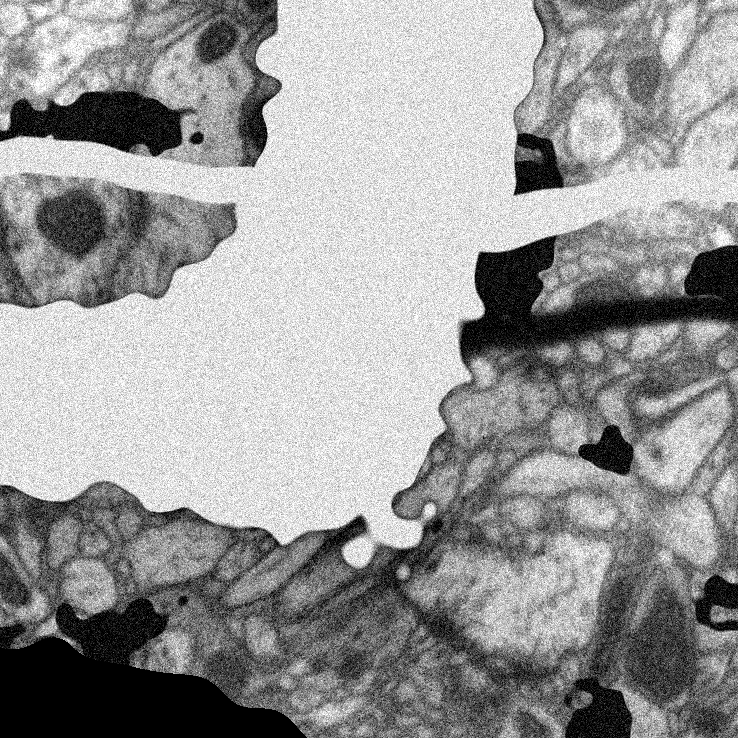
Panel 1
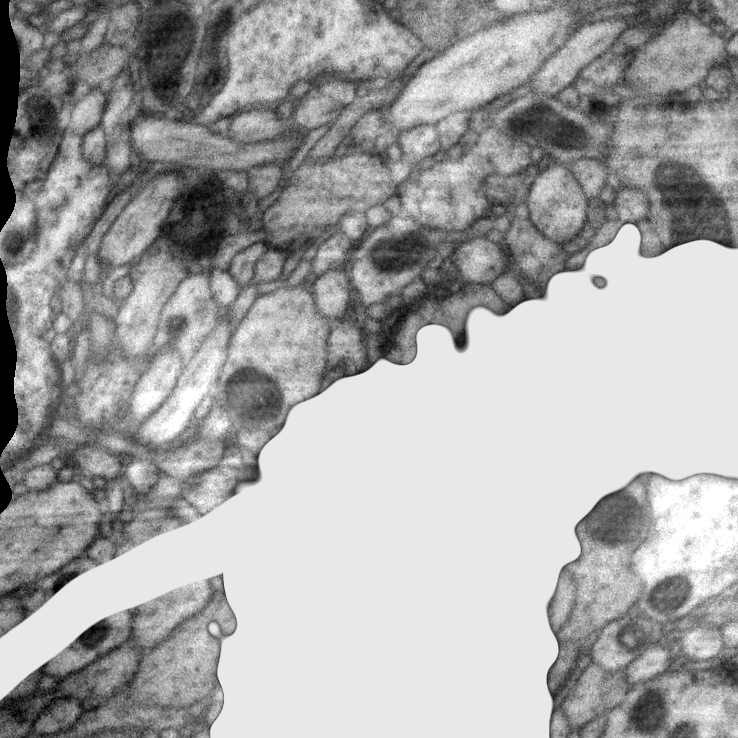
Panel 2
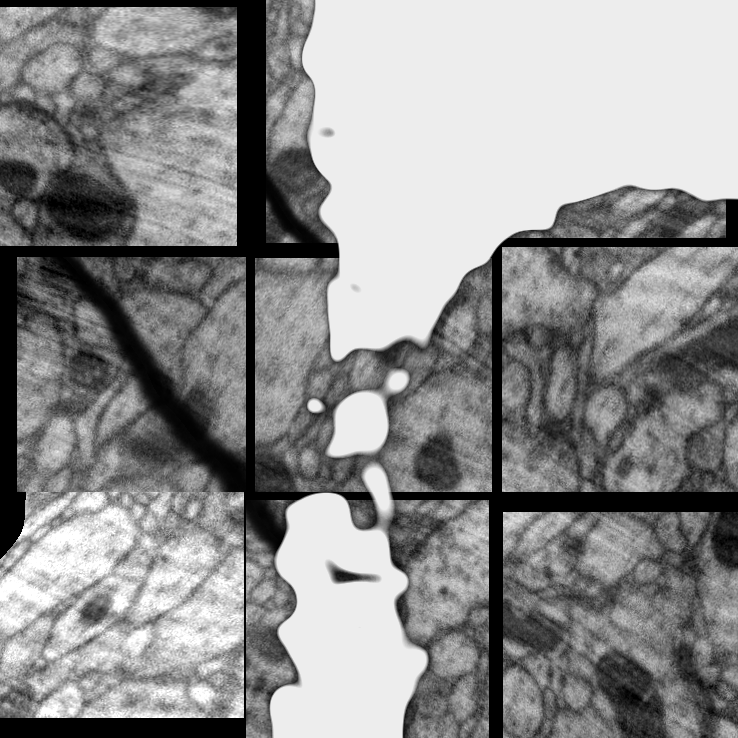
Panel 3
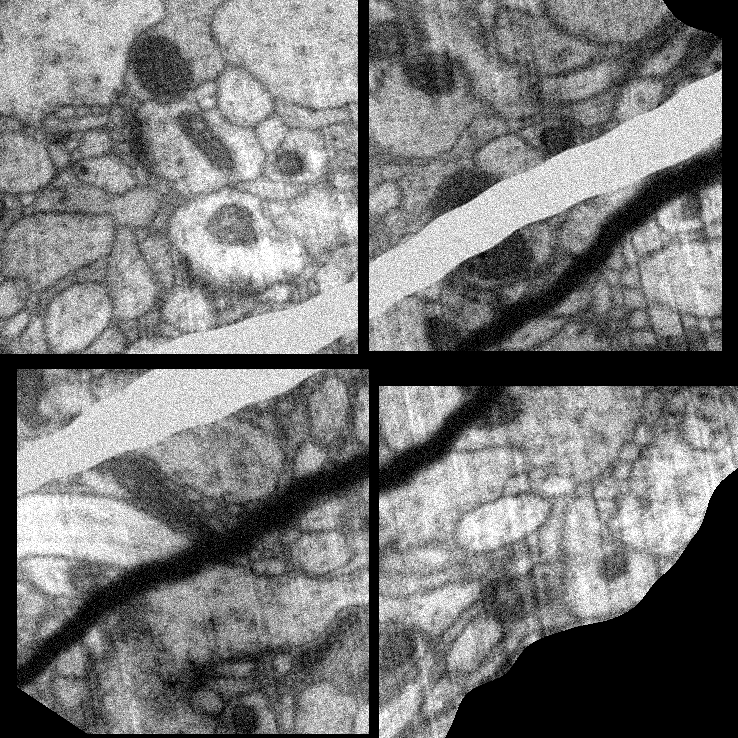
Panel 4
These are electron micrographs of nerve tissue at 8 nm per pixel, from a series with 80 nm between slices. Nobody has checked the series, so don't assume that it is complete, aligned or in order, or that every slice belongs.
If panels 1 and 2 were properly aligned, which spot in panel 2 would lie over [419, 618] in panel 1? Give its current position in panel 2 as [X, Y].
[393, 15]

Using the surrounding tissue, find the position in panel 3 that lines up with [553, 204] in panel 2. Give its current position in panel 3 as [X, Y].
[515, 699]

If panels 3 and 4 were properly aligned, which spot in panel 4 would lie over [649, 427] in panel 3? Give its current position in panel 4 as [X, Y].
[208, 482]

